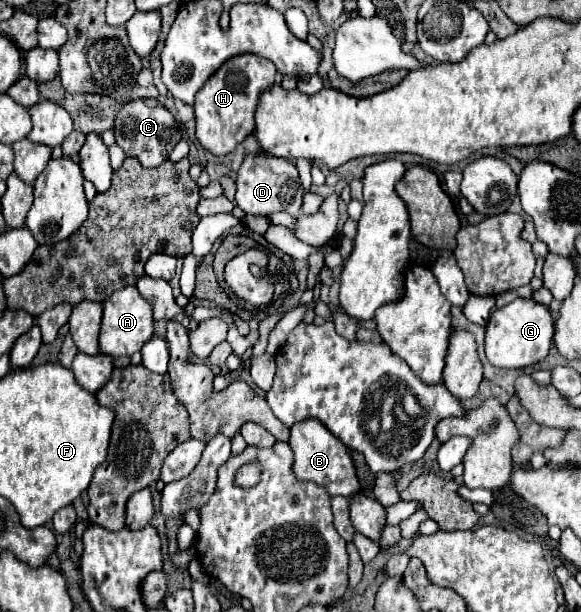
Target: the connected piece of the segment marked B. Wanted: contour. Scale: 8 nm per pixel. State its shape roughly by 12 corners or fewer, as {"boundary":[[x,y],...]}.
{"boundary":[[319,420],[291,428],[297,480],[355,496],[349,448]]}

